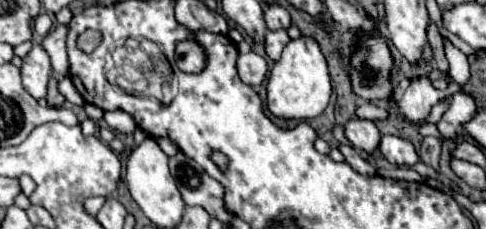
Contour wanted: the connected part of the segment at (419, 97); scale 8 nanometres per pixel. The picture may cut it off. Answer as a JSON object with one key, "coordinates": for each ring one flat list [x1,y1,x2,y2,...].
{"coordinates":[[427,78,413,80,411,86,403,92,403,96,397,98,397,108,399,108,399,118,423,126,429,118,431,108,453,94,462,91,463,86,455,83,451,84,446,90,437,90,431,86]]}

